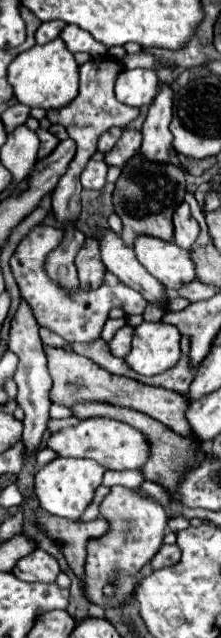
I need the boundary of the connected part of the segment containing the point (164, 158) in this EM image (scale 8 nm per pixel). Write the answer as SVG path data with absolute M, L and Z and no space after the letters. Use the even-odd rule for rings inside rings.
M163 86L159 94L155 96L153 104L149 106L149 114L143 122L143 144L141 144L141 158L147 158L147 162L159 162L167 164L171 160L171 132L169 132L169 122L171 122L171 102L173 90L171 86Z

